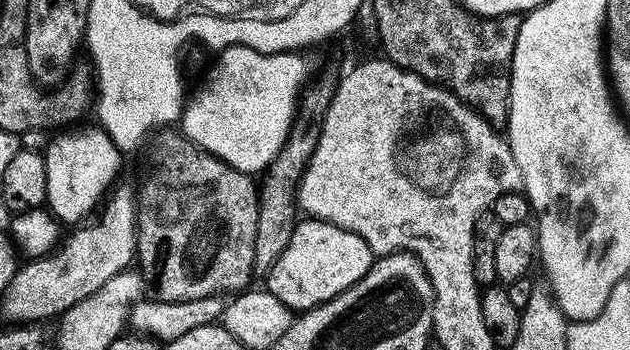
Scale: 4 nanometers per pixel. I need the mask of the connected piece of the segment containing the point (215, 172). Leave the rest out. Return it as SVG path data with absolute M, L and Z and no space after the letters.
M165 131L156 138L157 146L153 149L153 157L157 160L158 169L149 177L149 182L139 189L139 216L137 218L137 252L145 257L165 257L161 261L161 270L157 273L156 296L162 301L191 301L204 297L216 297L225 295L230 289L230 294L237 295L250 288L249 280L254 280L253 260L255 259L255 231L257 230L257 210L259 208L259 189L254 178L248 173L241 173L232 169L230 165L224 165L218 157L212 157L204 153L196 145L191 145L180 132Z

